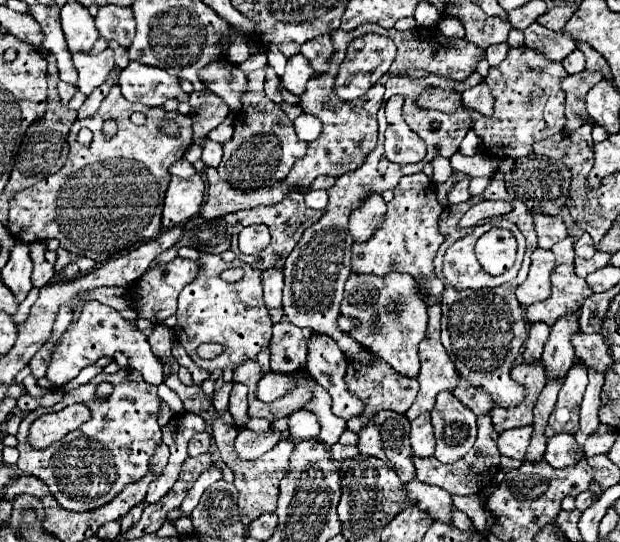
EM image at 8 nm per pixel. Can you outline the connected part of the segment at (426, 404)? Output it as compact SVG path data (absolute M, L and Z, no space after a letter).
M431 305L427 309L429 313L429 327L425 333L425 339L419 343L419 359L421 359L421 371L419 371L419 393L415 403L405 413L407 419L419 417L421 413L429 413L435 407L435 399L441 391L453 391L459 373L449 359L445 347L439 339L439 319L441 319L441 307Z

